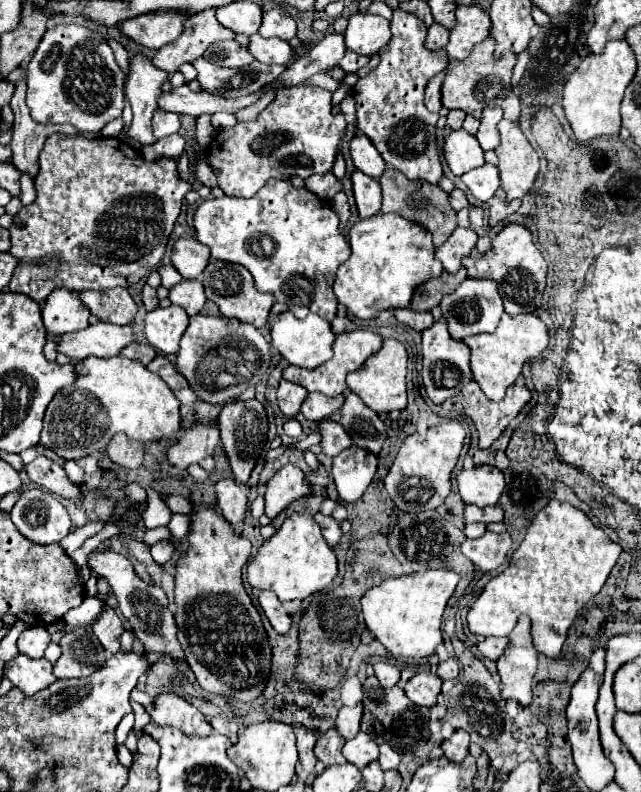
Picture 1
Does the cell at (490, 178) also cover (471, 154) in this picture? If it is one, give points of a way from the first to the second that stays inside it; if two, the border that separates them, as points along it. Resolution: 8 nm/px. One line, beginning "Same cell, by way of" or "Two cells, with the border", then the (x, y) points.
Two cells, with the border (461, 176), (464, 175), (464, 173), (468, 173), (468, 171), (473, 171), (474, 169), (481, 167), (482, 165), (484, 165), (485, 162)

